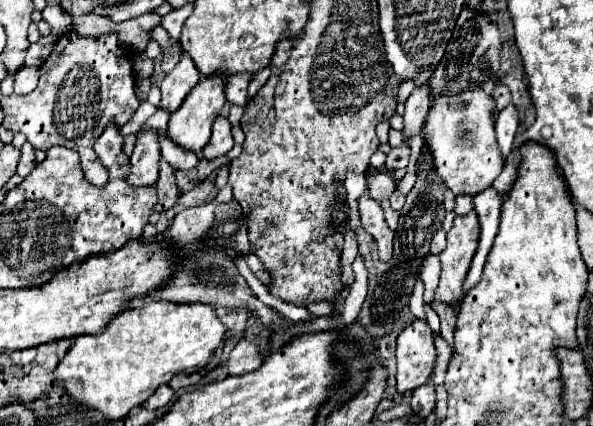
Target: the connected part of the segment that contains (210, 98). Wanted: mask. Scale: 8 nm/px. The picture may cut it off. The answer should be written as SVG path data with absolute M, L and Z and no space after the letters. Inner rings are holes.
M210 74L210 76L202 78L202 80L190 90L188 98L184 98L182 106L170 116L166 134L168 134L178 146L188 148L188 150L194 150L194 152L200 152L200 150L208 144L212 124L214 124L216 116L222 112L224 104L228 102L228 100L226 100L226 94L224 94L224 84L226 84L226 76L224 76L224 74Z

